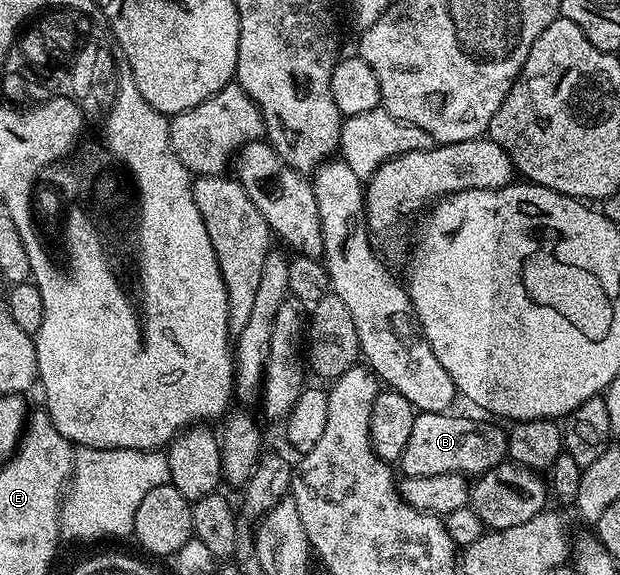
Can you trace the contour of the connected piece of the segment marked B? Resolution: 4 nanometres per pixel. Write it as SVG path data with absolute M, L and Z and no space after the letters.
M449 411L420 412L414 414L411 425L411 437L407 440L407 449L403 449L399 460L400 474L405 477L439 477L443 473L455 473L466 477L483 475L507 459L506 432L496 427L498 424L480 423L477 419L468 419L465 415L453 415Z

